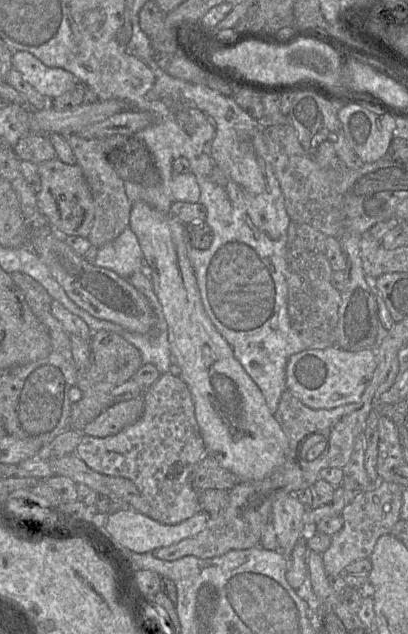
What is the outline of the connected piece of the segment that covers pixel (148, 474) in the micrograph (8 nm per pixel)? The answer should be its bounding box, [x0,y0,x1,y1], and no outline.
[75,372,206,525]

